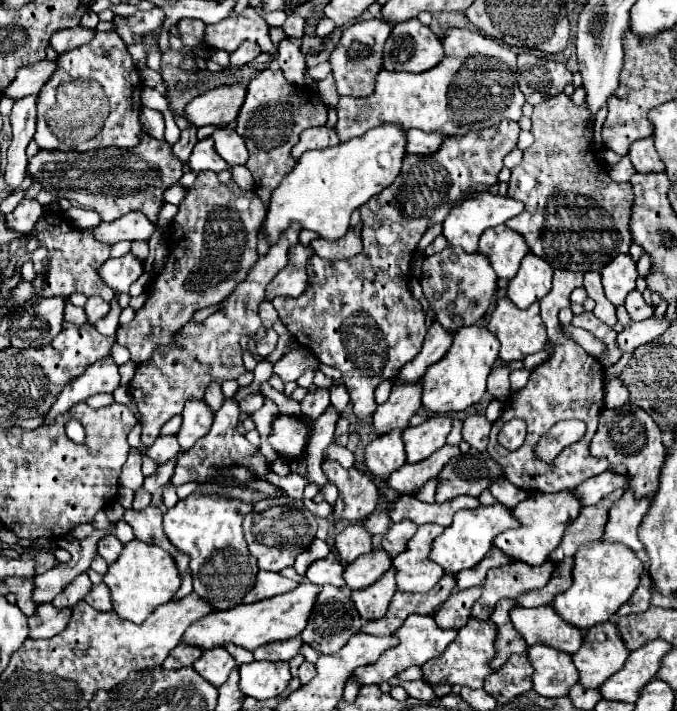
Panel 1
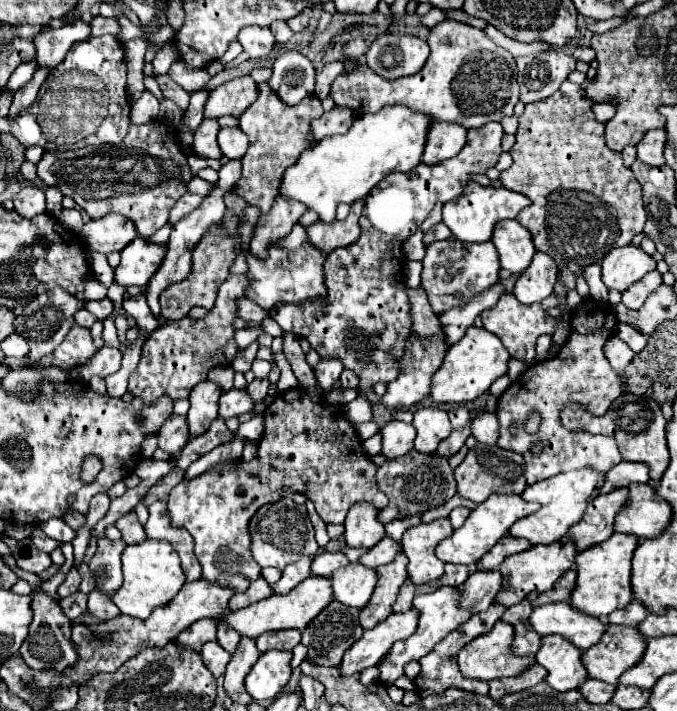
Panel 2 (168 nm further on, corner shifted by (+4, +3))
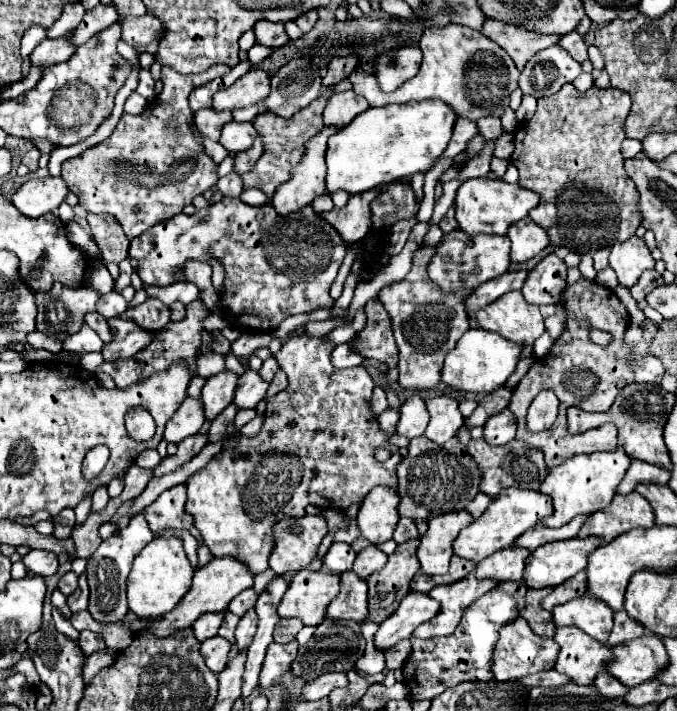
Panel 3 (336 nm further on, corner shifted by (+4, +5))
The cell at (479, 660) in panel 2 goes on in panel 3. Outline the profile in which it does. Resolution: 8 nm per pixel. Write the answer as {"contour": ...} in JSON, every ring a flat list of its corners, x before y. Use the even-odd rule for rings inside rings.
{"contour":[[519,616,513,622,501,626,499,630,499,642,493,650,493,666,491,672,495,674,495,680,499,682,507,682,507,680,517,680,529,674,537,674,543,670,551,670,555,664,555,656,559,652,559,646,555,644,555,640,543,640,541,636,537,636,535,632,531,632,529,624]]}

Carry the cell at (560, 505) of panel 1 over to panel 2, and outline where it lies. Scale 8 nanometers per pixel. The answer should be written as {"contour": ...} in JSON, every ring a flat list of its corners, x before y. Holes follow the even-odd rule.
{"contour":[[575,470,575,472,557,474,557,476,551,476,547,480,537,482,537,484,527,486,527,490,521,496,529,502,539,502,541,510,515,522,509,530,509,534,515,538,527,538,533,544,551,544,551,542,561,540,567,534,567,530,581,520,591,498,595,494,599,494,599,486,603,486,603,482,605,482,605,472]]}

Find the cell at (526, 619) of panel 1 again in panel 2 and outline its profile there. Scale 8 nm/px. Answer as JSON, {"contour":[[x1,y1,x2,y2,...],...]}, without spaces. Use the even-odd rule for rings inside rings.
{"contour":[[555,602,535,608,531,614,531,626,541,636,559,634,581,650,595,646,607,628,603,620,591,618,589,614,579,614,579,610,571,610,567,602]]}

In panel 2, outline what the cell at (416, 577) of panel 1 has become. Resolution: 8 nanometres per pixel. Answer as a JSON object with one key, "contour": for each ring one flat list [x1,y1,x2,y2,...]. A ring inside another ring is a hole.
{"contour":[[447,516,437,518,431,524,411,526,401,544,403,552,409,558,409,578,413,584,425,584,441,578,443,562,435,556,435,546,453,534,453,526]]}

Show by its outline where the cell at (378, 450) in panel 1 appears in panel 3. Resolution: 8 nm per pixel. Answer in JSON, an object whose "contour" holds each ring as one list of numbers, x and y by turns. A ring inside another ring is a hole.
{"contour":[[411,396,401,406,401,418,397,422,395,432,413,440,415,436,423,436,427,428,427,408,421,396]]}

